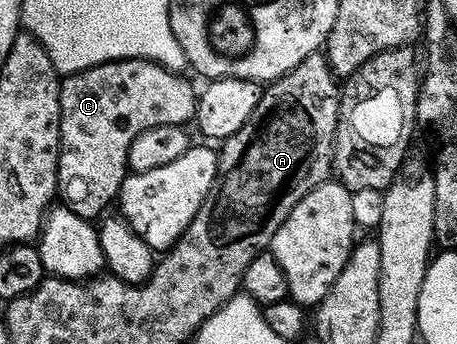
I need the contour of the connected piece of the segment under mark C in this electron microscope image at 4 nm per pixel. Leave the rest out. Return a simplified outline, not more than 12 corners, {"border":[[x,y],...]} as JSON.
{"border":[[150,59],[61,79],[57,194],[93,221],[198,92]]}

